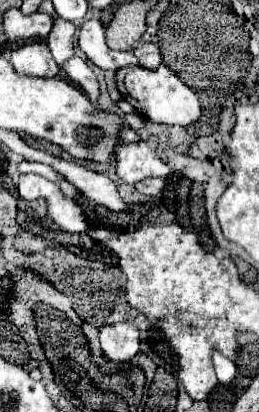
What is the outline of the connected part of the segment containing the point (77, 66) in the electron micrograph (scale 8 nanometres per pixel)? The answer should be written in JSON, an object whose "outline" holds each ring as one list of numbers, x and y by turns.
{"outline":[[72,56,72,58,62,66,62,70,66,72,66,76,68,76,72,82,80,84,80,88,86,92,86,96,90,98,90,102,98,108,96,102,98,102,98,98,100,98,100,84,98,84,92,68,90,68,82,58]]}

